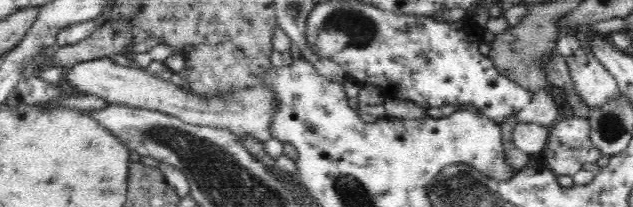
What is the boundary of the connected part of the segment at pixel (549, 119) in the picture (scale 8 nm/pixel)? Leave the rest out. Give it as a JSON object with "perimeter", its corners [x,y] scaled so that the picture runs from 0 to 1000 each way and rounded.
{"perimeter":[[[870,425],[837,440],[842,449],[842,498],[820,541],[815,585],[818,599],[842,599],[847,618],[870,614],[886,556],[870,464]]]}

